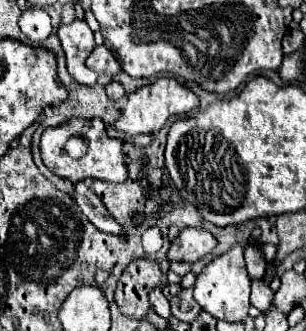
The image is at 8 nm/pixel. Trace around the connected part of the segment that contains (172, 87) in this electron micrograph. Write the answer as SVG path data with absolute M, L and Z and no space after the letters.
M160 78L160 80L156 80L156 82L148 84L148 86L138 88L136 92L128 94L128 102L122 108L120 118L116 120L114 126L118 130L130 134L130 136L134 136L134 134L152 134L152 132L160 130L170 116L186 114L186 112L190 112L194 108L198 108L198 96L190 88L182 86L174 78Z

